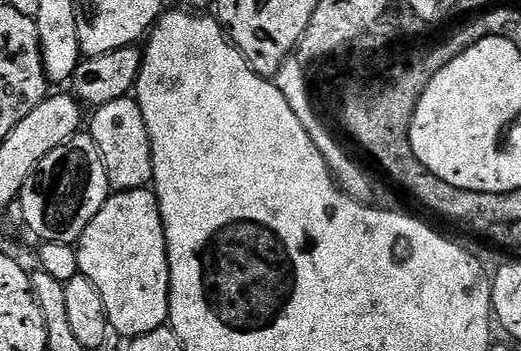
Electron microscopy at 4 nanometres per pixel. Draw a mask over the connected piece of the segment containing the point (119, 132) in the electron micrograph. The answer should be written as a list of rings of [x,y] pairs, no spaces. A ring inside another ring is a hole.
[[[128,96],[121,100],[113,100],[109,104],[98,107],[90,115],[89,137],[94,140],[103,157],[107,169],[107,179],[111,190],[142,190],[152,185],[153,152],[149,140],[149,128],[145,124],[145,116],[141,116],[141,108],[134,97]]]

